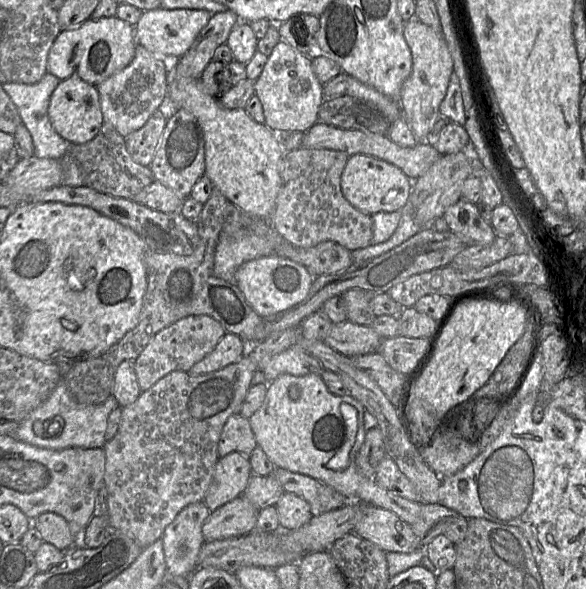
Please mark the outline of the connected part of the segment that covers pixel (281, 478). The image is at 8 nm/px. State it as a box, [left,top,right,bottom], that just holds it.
[270,467,349,516]

